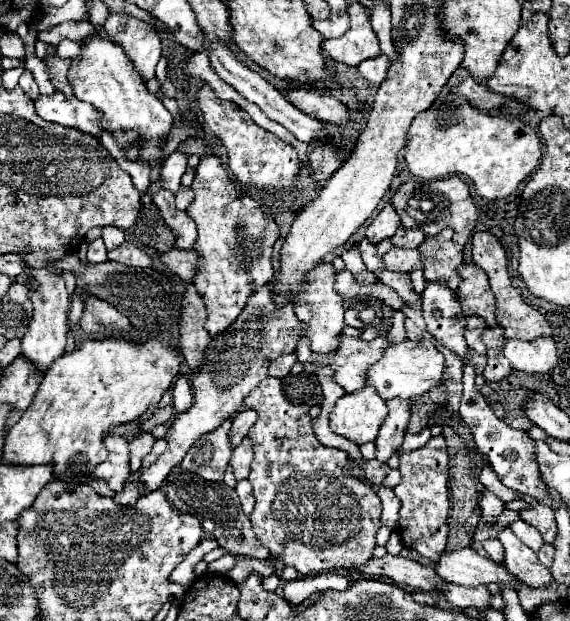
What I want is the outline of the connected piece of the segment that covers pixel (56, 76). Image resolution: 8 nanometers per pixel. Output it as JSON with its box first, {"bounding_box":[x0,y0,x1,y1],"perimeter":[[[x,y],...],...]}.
{"bounding_box":[44,44,72,96],"perimeter":[[[48,44],[48,50],[46,50],[46,58],[44,58],[44,64],[50,72],[50,82],[56,90],[60,90],[62,94],[66,96],[72,96],[72,88],[70,88],[70,82],[66,80],[66,68],[70,68],[70,60],[68,58],[60,58],[56,54],[56,50]]]}

